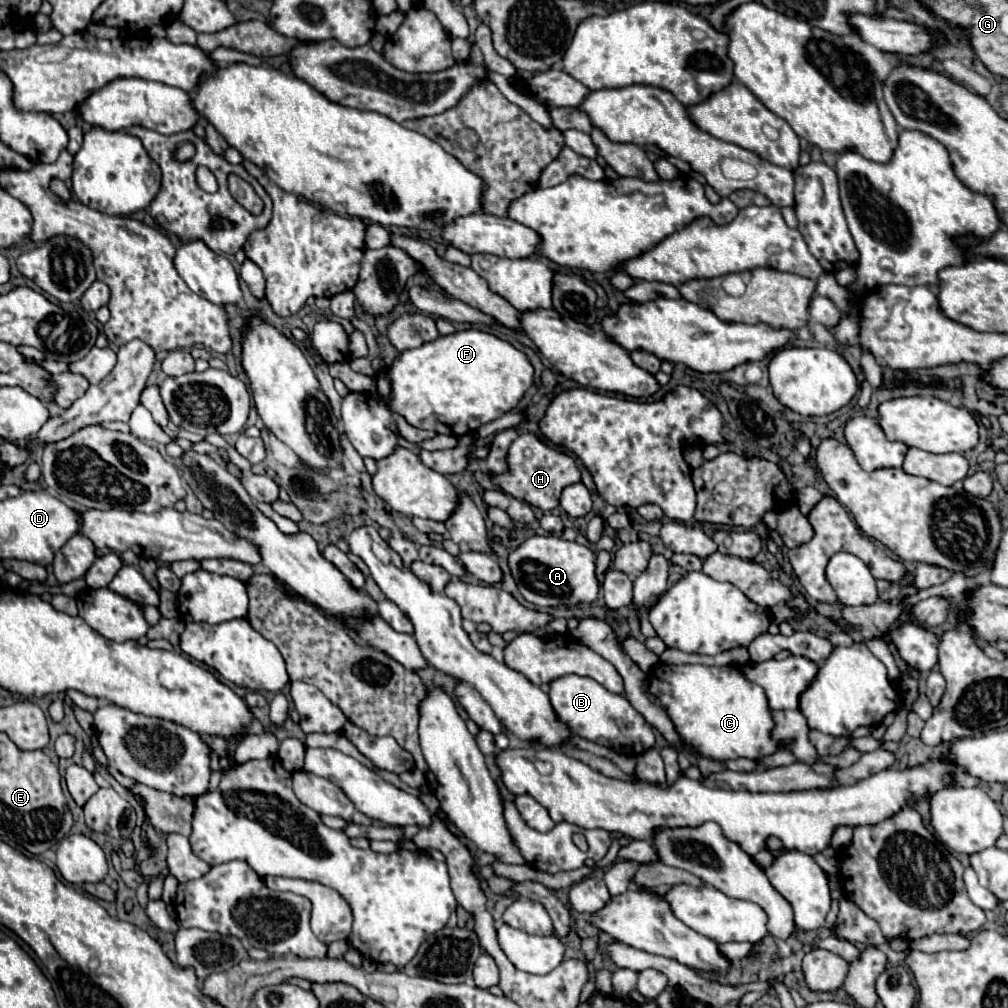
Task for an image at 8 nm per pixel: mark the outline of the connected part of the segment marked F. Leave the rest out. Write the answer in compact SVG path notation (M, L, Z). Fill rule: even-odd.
M462 330L448 336L440 336L434 342L422 344L420 348L400 352L392 360L392 366L384 370L384 376L390 382L388 408L406 418L410 426L420 430L434 430L436 434L462 436L468 430L476 432L480 426L512 410L532 384L534 368L528 358L512 344L480 330Z

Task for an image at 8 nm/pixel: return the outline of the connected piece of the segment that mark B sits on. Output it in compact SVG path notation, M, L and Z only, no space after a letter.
M568 674L550 684L550 704L558 718L578 736L610 746L628 756L638 756L654 746L654 728L632 708L632 704L622 694L608 692L602 684L592 678Z

